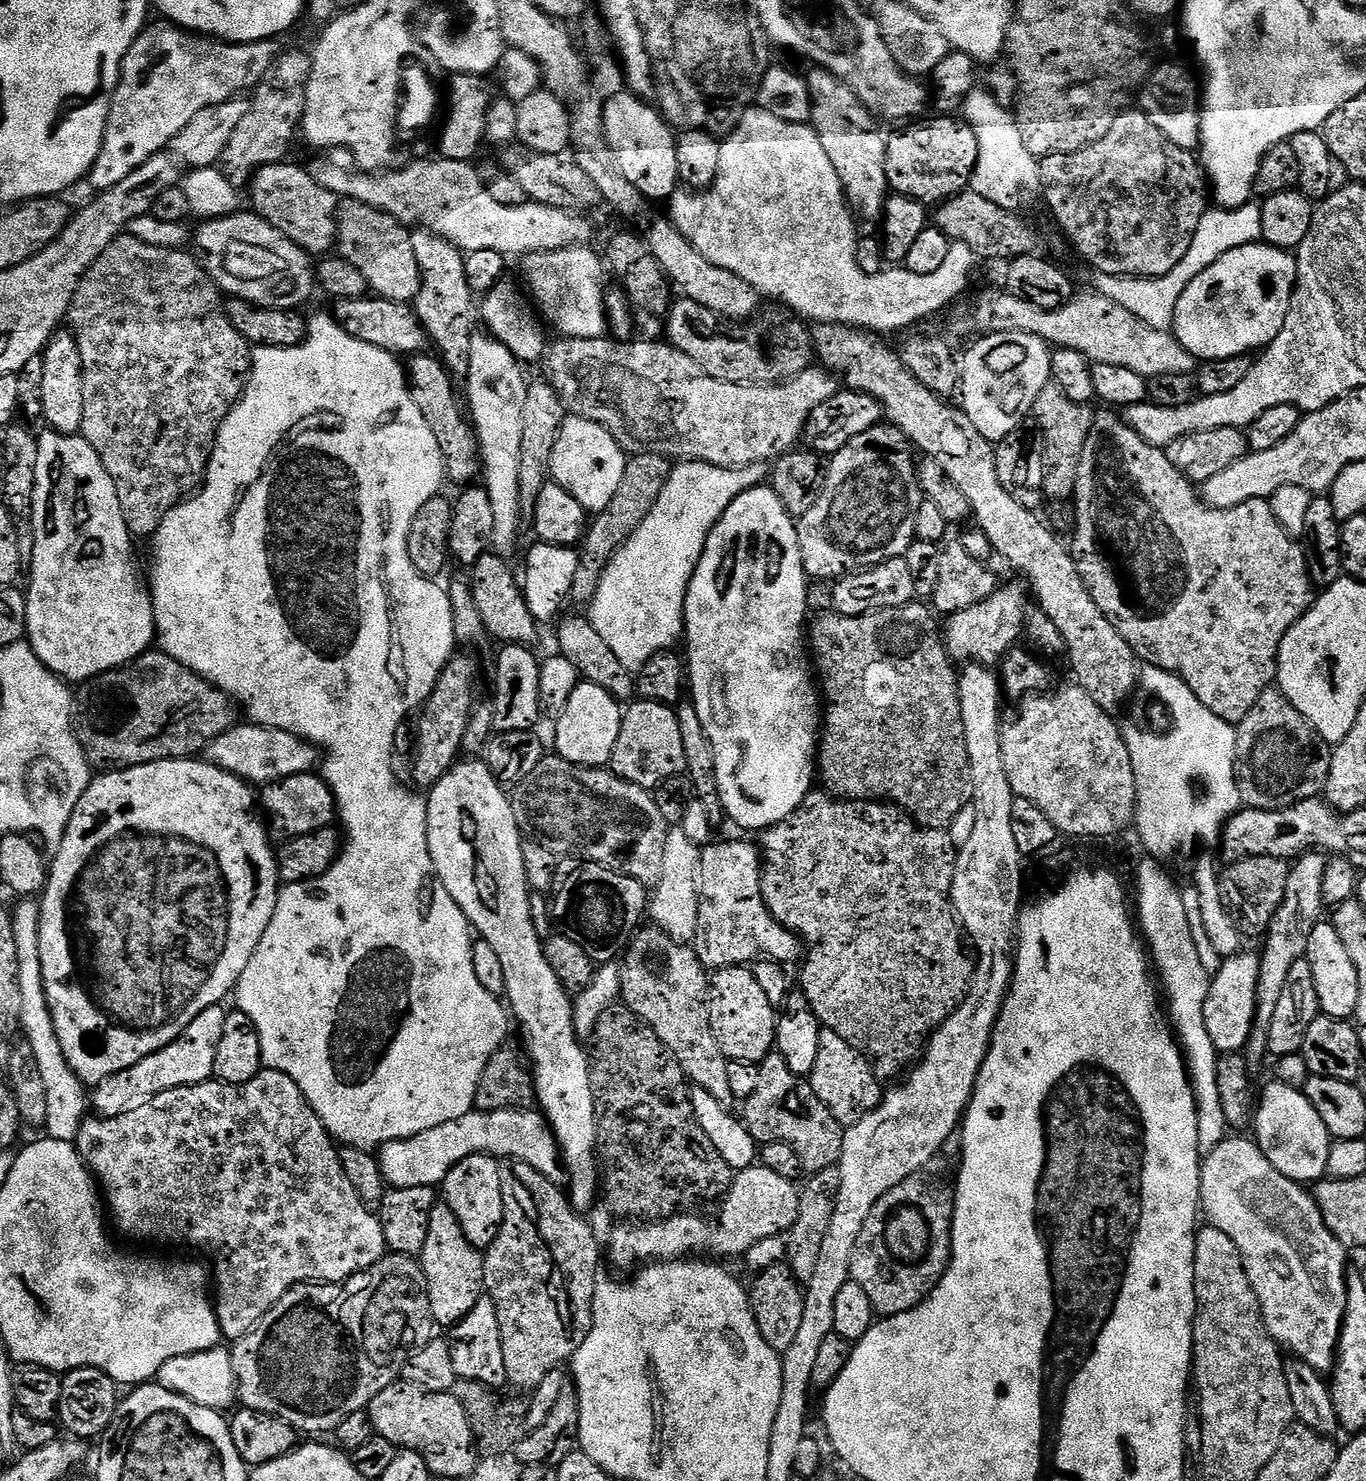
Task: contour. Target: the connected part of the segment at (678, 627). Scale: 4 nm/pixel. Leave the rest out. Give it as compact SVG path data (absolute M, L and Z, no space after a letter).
M696 470L700 472L667 473L667 480L658 494L653 508L645 520L633 530L631 536L604 568L596 592L590 596L590 619L594 630L614 654L614 658L629 670L639 670L659 652L675 649L681 639L684 624L684 595L688 592L688 580L706 544L710 530L722 518L722 514L746 490L757 487L752 470Z

